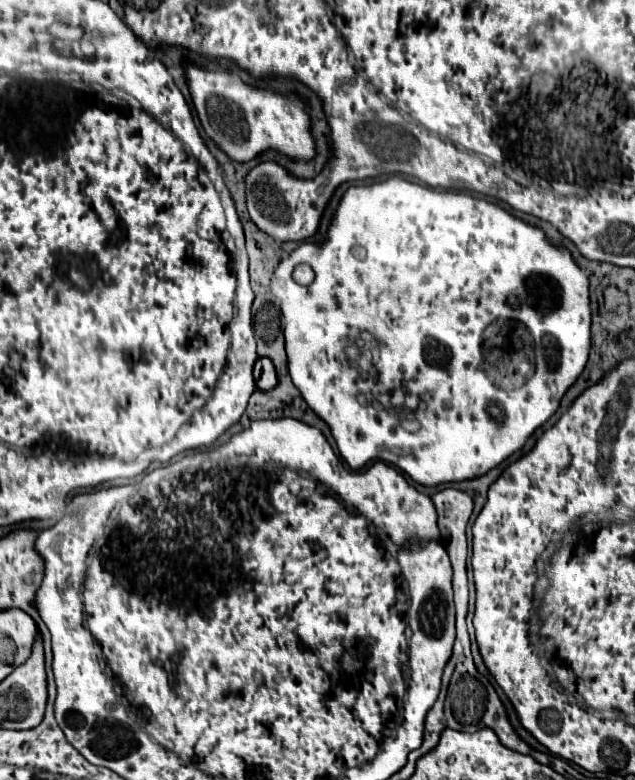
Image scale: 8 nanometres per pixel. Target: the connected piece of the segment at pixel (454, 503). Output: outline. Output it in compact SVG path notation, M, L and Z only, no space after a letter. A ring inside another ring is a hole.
M443 489L439 493L435 493L433 503L437 507L437 515L439 515L439 529L441 529L441 541L449 553L451 565L453 565L453 591L455 591L455 609L457 609L457 639L455 645L469 645L469 633L467 633L467 625L465 625L465 615L467 615L467 603L469 603L469 581L467 581L467 569L465 569L465 561L467 561L467 537L465 537L465 527L467 521L473 513L473 499L459 489Z

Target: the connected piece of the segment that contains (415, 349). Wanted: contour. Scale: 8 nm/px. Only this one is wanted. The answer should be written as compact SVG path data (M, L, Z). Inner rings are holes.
M391 177L381 183L373 183L367 187L349 187L343 195L337 213L333 217L333 223L327 231L327 237L323 241L315 243L303 243L299 249L295 249L291 255L283 257L279 267L273 275L273 297L275 303L279 303L279 309L285 319L285 349L289 355L289 373L295 383L295 387L301 391L307 405L331 427L331 433L337 441L341 457L351 465L351 469L359 469L367 465L369 461L387 461L397 465L401 471L405 471L413 481L433 487L439 483L455 483L455 481L467 481L485 475L493 467L497 467L501 461L505 461L509 455L513 455L517 449L525 445L525 441L533 435L537 427L541 427L557 409L561 403L561 397L565 391L573 385L573 381L581 375L589 345L591 345L591 311L589 306L589 281L587 275L575 265L571 259L571 253L565 249L559 249L551 243L547 243L541 229L527 225L521 219L515 219L509 211L503 207L471 197L461 193L449 193L449 191L433 191L429 187L423 187L419 183L405 181L401 177ZM357 249L363 251L363 257L359 257ZM299 263L305 263L313 269L315 279L311 285L299 285L293 281L293 271ZM497 319L517 319L519 323L525 323L529 327L529 333L533 339L537 339L537 363L535 373L531 379L527 379L517 391L501 391L495 383L489 383L485 379L485 371L481 367L481 339L485 333L485 327L489 323L495 323ZM421 399L441 399L447 401L447 409L439 413L421 415Z

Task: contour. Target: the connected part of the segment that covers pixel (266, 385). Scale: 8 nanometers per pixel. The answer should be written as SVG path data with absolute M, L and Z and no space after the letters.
M267 357L257 359L253 375L255 375L255 383L257 383L257 387L263 389L263 391L273 389L273 387L277 385L277 371L275 371L275 365L273 365L273 361L267 359Z

